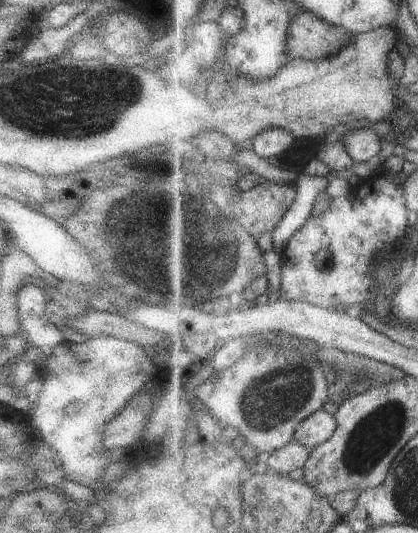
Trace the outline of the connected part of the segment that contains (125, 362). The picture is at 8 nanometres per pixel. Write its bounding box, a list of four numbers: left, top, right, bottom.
[29,336,155,489]

